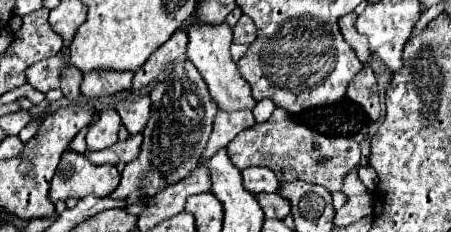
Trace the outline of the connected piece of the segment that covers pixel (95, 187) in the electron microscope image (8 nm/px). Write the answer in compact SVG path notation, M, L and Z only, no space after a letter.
M65 152L51 180L49 198L51 202L67 198L85 198L89 194L103 198L109 196L119 182L121 174L113 164L95 166L83 154Z

